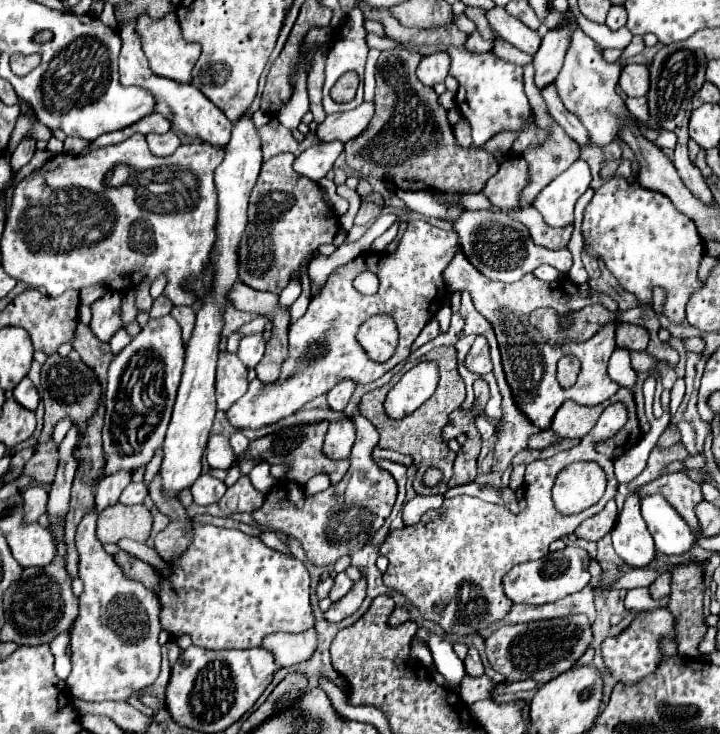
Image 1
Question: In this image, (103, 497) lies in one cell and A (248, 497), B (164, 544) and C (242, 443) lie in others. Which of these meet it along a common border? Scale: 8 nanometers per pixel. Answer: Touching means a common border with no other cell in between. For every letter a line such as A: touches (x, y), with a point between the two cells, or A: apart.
A: apart
B: apart
C: apart

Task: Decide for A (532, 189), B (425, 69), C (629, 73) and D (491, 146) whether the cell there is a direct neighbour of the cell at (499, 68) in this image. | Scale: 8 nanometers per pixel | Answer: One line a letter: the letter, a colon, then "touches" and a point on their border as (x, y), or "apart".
A: touches (533, 116)
B: touches (445, 53)
C: apart
D: touches (503, 131)

